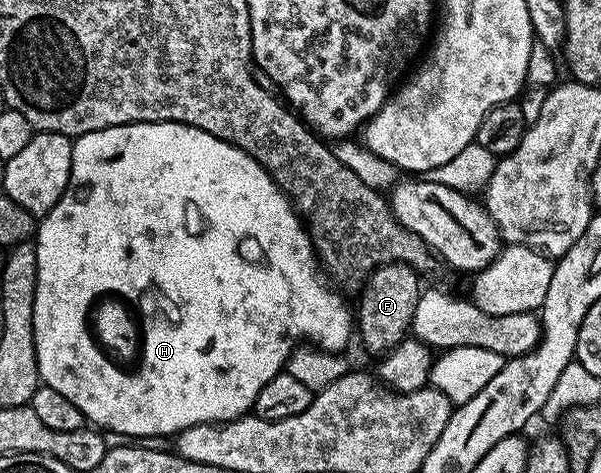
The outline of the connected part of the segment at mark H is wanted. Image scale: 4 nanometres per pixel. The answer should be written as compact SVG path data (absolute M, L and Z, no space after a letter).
M139 121L136 125L114 125L101 131L86 133L74 138L72 147L72 173L69 175L68 185L60 197L60 201L53 207L46 217L42 218L37 225L37 240L35 241L37 255L37 287L36 302L33 303L33 335L35 336L36 367L39 369L39 379L42 384L53 387L53 391L65 395L83 413L84 418L92 426L111 433L124 433L127 439L147 439L143 437L167 437L185 431L194 425L213 425L225 421L232 421L238 417L248 416L255 408L255 400L261 387L269 383L278 373L284 372L286 363L291 357L291 352L297 347L297 343L304 337L304 342L314 343L318 348L332 354L338 354L338 349L343 349L353 341L353 330L357 321L353 316L353 309L343 302L344 294L336 291L330 284L325 282L324 274L321 272L319 258L315 255L315 248L311 246L311 236L308 235L304 222L295 211L290 199L277 187L277 183L245 151L209 135L192 125L182 125L176 121Z

